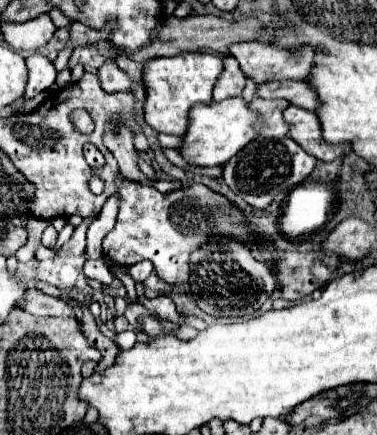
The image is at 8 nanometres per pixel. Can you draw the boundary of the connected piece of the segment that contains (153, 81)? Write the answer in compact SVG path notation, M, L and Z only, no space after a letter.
M179 52L171 58L153 58L143 66L143 86L145 86L145 122L165 134L183 136L187 130L189 106L211 102L211 90L215 80L223 70L223 58L207 52Z

